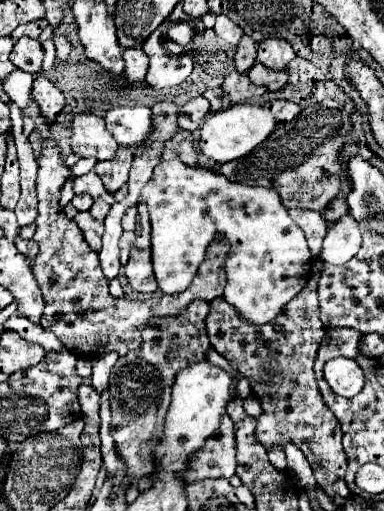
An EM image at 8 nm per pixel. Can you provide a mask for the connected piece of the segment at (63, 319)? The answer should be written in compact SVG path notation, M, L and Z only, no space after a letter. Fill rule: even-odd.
M52 139L44 141L38 165L38 219L34 241L40 245L40 251L34 259L32 271L46 301L40 325L52 331L68 347L68 351L80 353L84 357L98 357L110 351L126 355L128 351L136 351L136 347L140 347L140 327L144 327L148 319L178 315L178 311L184 311L184 307L196 299L210 303L212 299L222 297L226 279L220 267L224 263L224 255L228 253L228 245L224 241L216 241L208 247L206 259L186 291L176 295L156 295L154 299L146 301L128 299L128 311L118 311L116 303L122 299L110 295L108 281L104 281L104 273L100 271L98 253L88 247L78 223L74 219L66 219L66 215L58 211L58 191L56 195L48 195L48 189L62 187L62 175L70 175L68 167L60 159L58 145Z

